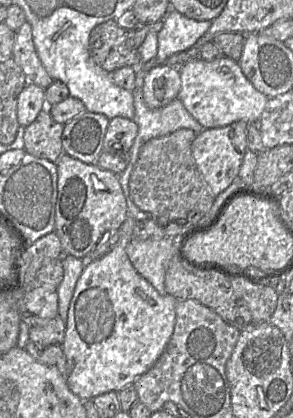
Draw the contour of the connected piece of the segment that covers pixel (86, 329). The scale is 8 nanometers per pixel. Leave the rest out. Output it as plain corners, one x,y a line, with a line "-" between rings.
127,208
127,218
118,230
120,238
118,244
112,251
107,253
102,258
97,259
89,264
85,264
84,270
76,283
74,294
70,302
68,316
65,322
65,338
63,343
61,344
61,347
66,356
68,365
66,382
70,390
82,400
91,400
101,394
111,391
119,392
125,387
133,385
133,383
140,376
151,369
152,366
157,362
159,357
164,352
174,331
176,320
176,304
178,300
169,294
159,294
157,290
136,271
127,255
126,247
128,243
133,239
133,229
136,222
137,221
131,215
129,215
129,211

